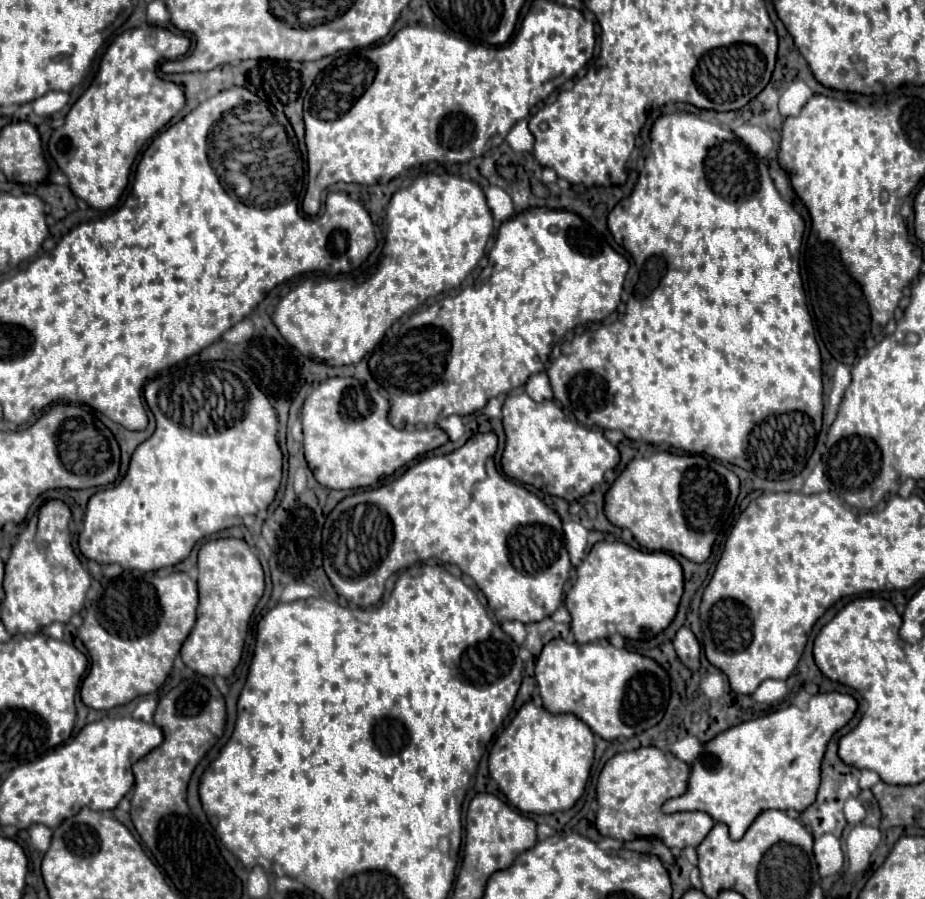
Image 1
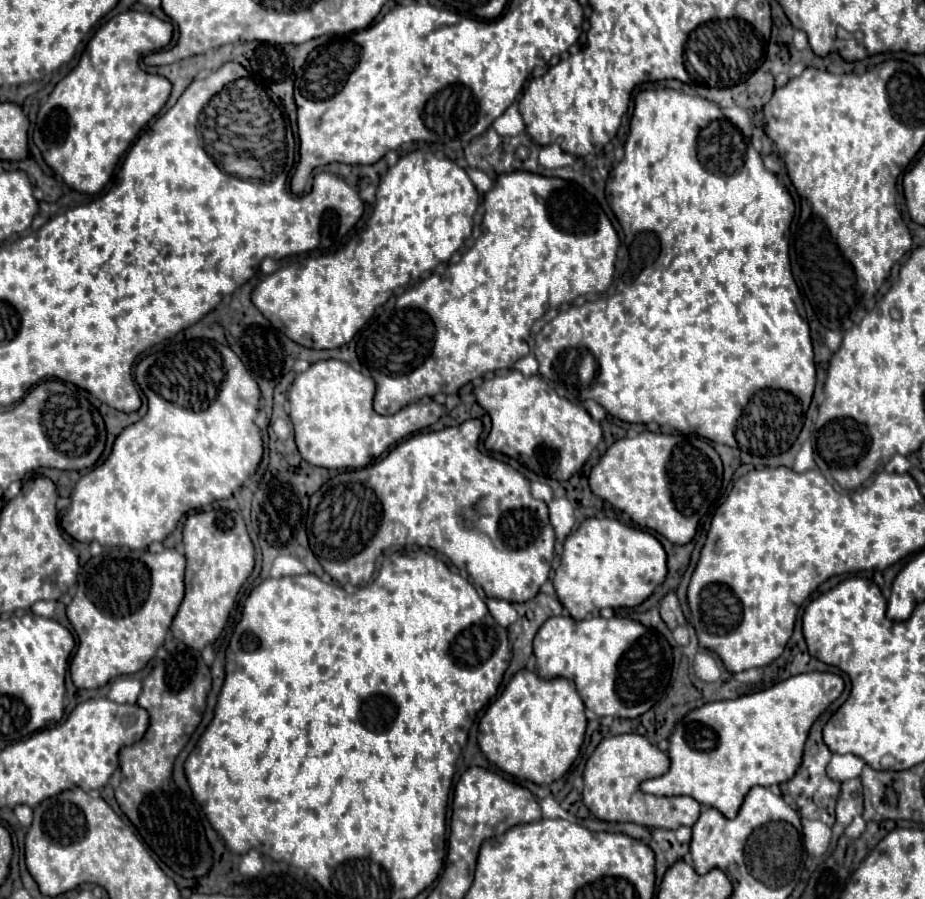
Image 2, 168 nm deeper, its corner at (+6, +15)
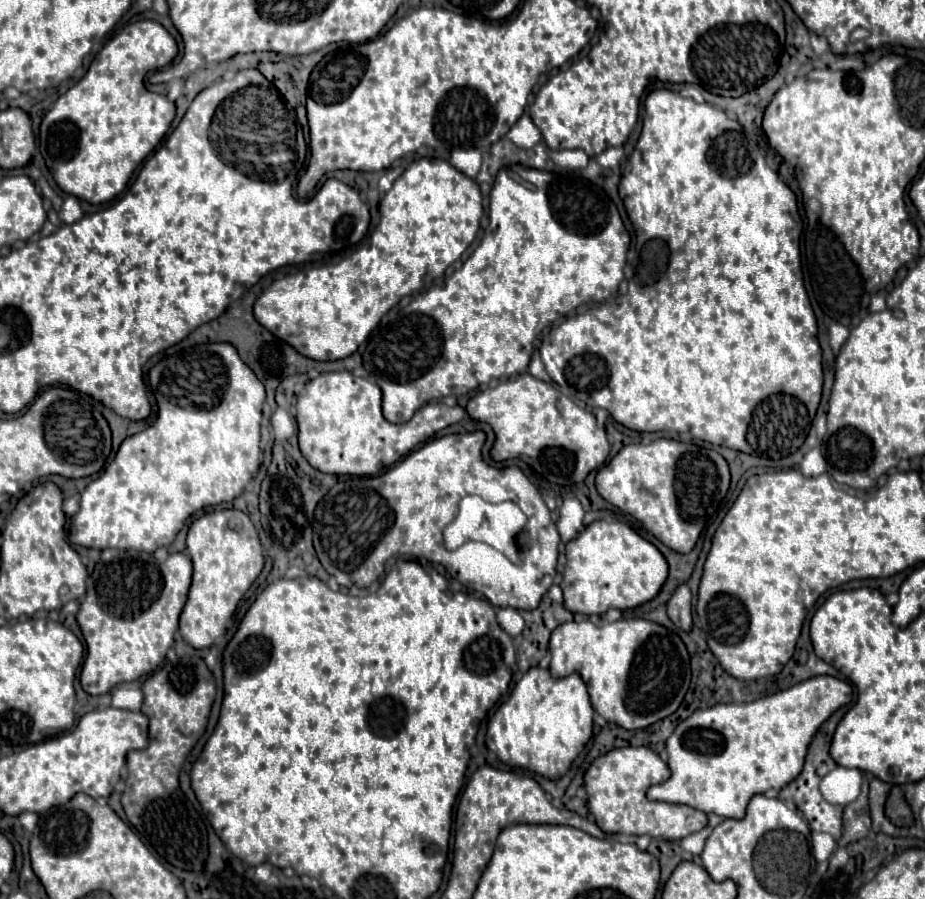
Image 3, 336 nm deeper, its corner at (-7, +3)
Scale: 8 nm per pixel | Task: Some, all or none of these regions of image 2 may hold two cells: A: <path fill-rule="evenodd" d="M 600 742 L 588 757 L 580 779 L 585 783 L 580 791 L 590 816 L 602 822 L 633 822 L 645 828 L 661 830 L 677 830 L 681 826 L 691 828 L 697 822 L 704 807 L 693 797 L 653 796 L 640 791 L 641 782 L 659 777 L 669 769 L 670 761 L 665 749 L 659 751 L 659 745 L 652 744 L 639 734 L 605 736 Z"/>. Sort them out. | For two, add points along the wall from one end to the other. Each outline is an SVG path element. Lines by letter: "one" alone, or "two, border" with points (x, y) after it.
A: one

